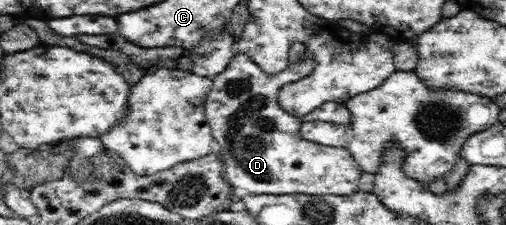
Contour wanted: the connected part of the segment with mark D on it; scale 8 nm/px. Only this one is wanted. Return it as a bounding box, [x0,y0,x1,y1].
[204,51,364,196]

